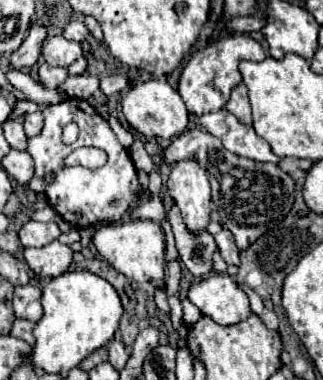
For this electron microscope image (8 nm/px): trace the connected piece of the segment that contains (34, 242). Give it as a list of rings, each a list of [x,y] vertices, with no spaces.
[[[25,222],[19,230],[19,238],[23,246],[45,246],[61,236],[61,230],[55,222]]]

